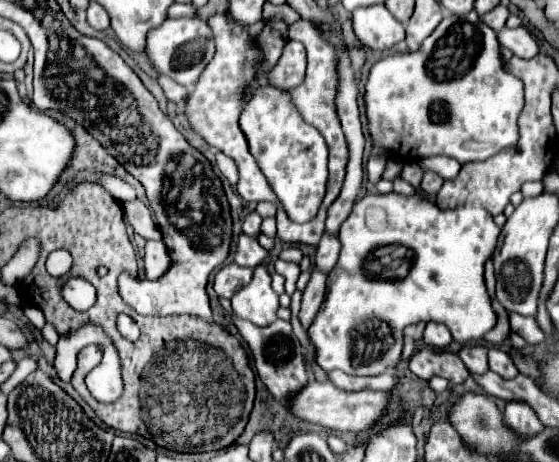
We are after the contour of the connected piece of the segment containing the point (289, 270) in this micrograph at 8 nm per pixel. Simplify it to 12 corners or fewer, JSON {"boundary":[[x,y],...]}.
{"boundary":[[276,260],[276,272],[286,278],[292,296],[300,276],[298,264]]}

